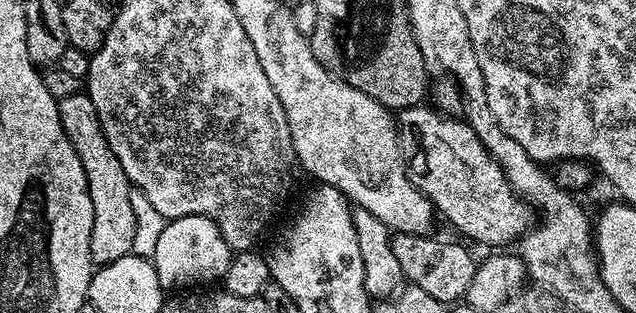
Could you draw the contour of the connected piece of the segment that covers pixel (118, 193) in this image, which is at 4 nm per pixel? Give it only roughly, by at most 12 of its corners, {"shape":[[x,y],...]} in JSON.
{"shape":[[86,93],[58,100],[93,201],[91,262],[132,254],[133,188]]}

